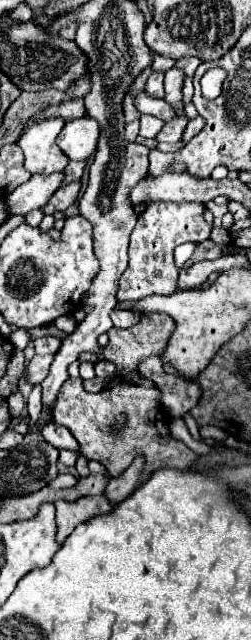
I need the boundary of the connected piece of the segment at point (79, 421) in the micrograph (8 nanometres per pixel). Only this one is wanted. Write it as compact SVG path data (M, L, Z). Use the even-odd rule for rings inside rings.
M81 377L67 379L57 395L57 403L53 407L53 417L57 423L69 427L73 437L79 443L79 451L87 461L99 461L105 465L111 477L119 477L135 457L143 457L145 465L141 475L149 477L153 471L163 467L173 467L181 471L189 471L195 467L197 455L179 439L169 433L169 421L157 401L157 389L145 389L131 383L119 383L115 391L99 391L87 393L81 385ZM125 413L125 427L113 437L109 427L117 415Z

